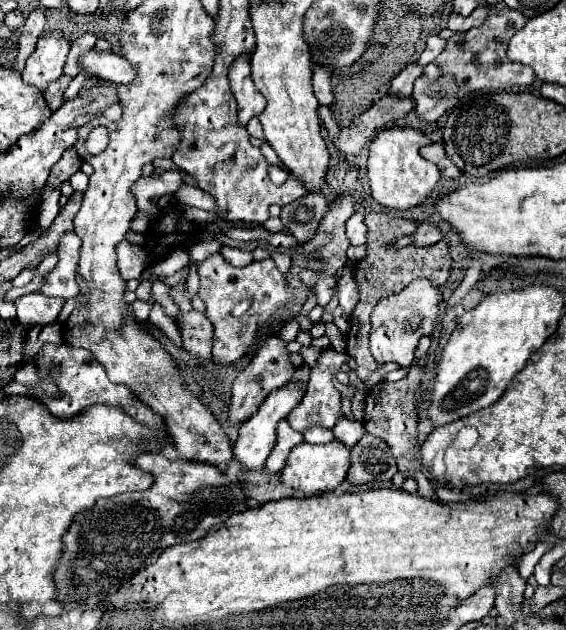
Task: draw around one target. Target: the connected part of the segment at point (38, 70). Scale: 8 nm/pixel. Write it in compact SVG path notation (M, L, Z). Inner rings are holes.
M58 32L42 34L34 54L26 60L22 80L26 84L34 84L40 92L44 92L50 82L62 76L68 50L70 50L70 42L62 34Z

